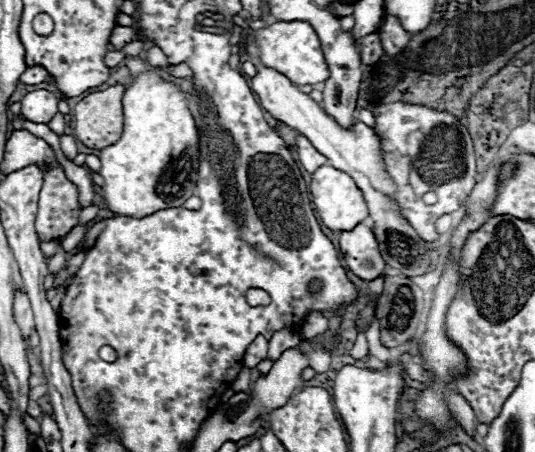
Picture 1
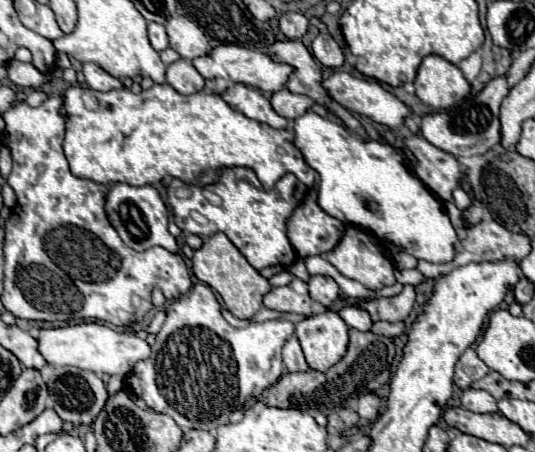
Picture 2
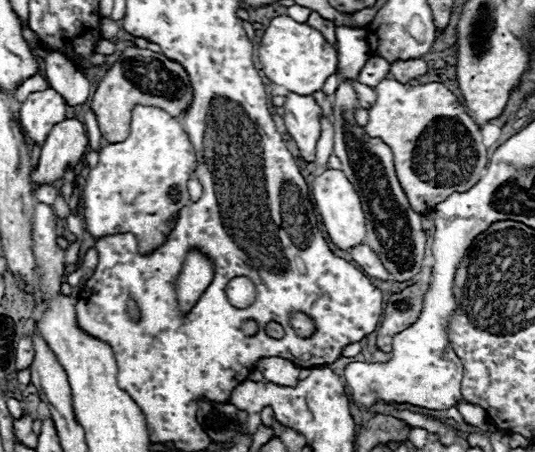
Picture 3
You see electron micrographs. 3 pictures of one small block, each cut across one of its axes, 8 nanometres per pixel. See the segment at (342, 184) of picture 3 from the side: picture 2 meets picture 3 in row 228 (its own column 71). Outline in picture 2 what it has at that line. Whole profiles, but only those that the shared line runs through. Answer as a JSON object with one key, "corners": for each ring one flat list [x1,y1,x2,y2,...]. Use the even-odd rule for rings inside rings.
{"corners":[[98,322,40,330,38,348,52,366,76,366,82,370,90,370,96,374,110,374,110,376,112,374,126,376,132,372,138,360,146,360,150,356,150,346,146,340,138,338,132,332,116,332,106,324,98,324]]}

